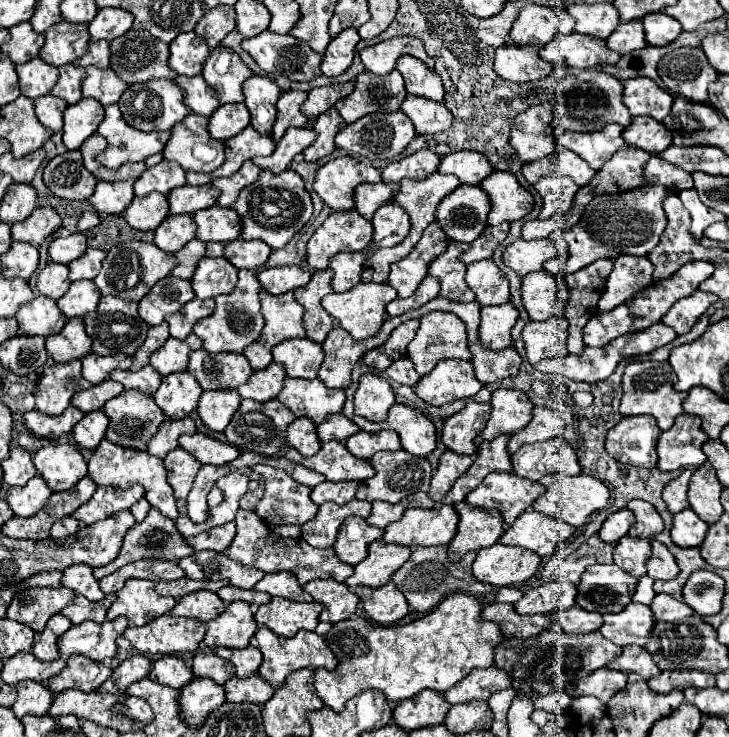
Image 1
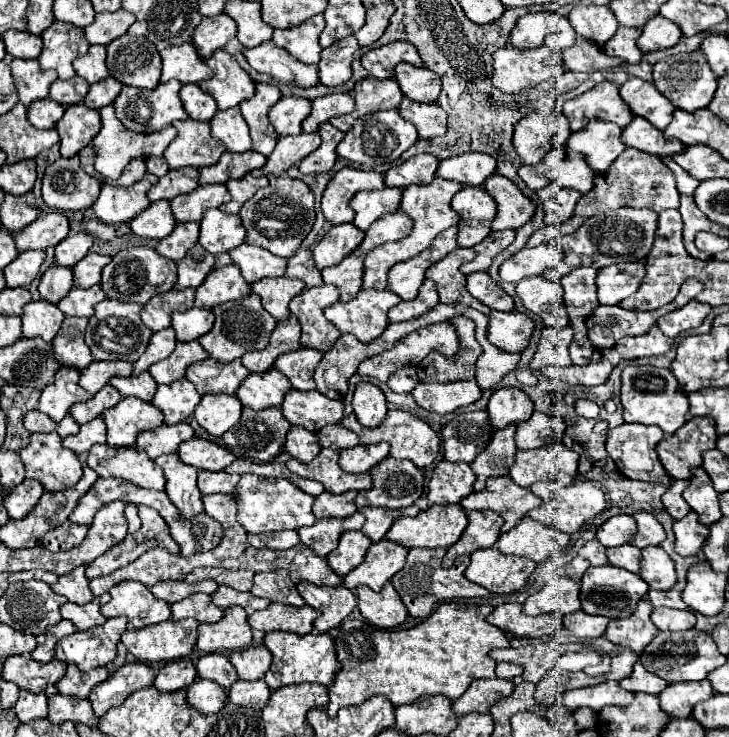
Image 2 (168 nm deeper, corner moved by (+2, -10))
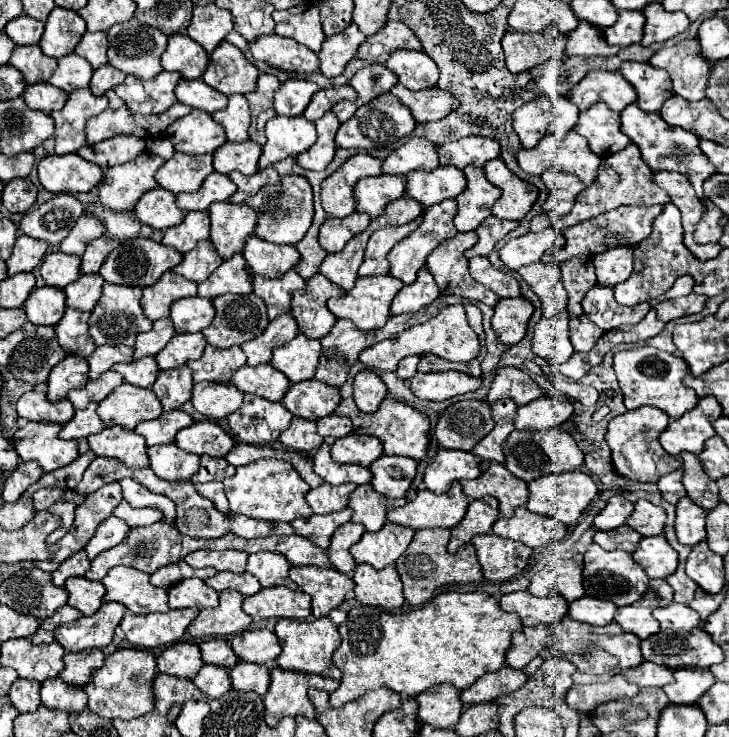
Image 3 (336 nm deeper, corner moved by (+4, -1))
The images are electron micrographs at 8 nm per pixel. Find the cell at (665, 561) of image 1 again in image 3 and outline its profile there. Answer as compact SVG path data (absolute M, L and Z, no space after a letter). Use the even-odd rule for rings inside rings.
M662 534L642 538L638 550L632 556L644 568L648 578L666 578L678 566L678 554Z

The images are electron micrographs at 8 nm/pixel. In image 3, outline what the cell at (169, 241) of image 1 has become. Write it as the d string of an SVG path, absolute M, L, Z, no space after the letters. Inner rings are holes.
M188 212L182 224L168 228L164 232L164 246L172 246L180 252L188 252L196 246L198 240L210 238L210 218L208 212Z

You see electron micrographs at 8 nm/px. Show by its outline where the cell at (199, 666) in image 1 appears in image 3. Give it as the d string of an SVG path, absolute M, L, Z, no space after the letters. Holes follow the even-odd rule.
M212 638L200 644L200 652L202 652L202 660L204 664L214 664L214 666L222 666L222 668L234 668L238 658L234 654L234 650L230 648L230 644L222 638Z

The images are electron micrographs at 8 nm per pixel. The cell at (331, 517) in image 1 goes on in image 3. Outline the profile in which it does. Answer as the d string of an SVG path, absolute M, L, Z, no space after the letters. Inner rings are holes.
M344 508L340 512L332 512L332 514L324 514L324 516L312 514L310 518L294 520L292 526L294 526L296 534L314 540L316 546L320 546L320 548L326 550L330 546L330 538L334 534L334 530L338 526L350 522L350 518L352 518L352 510L350 508Z

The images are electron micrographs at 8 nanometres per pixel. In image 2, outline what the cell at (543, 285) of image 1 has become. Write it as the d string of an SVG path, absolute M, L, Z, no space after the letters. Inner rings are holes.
M526 277L516 285L516 293L522 299L524 307L544 319L548 327L558 327L564 317L564 299L562 285L546 277Z

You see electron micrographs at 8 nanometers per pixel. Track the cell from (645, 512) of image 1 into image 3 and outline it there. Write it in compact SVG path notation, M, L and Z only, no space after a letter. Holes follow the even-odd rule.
M640 500L634 504L634 512L626 520L626 524L636 532L640 532L642 536L656 536L656 534L662 534L664 520L666 520L666 514L660 506L648 500Z

